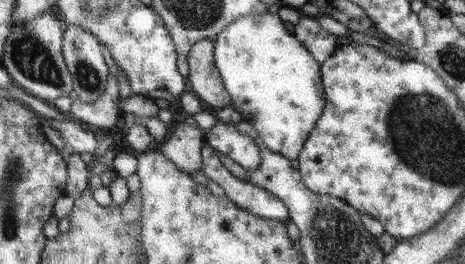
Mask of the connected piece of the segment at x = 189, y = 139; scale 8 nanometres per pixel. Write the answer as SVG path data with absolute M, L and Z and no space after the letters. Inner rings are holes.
M179 118L171 121L171 125L172 131L167 136L165 144L161 145L161 152L185 173L201 170L204 167L202 157L204 130Z

